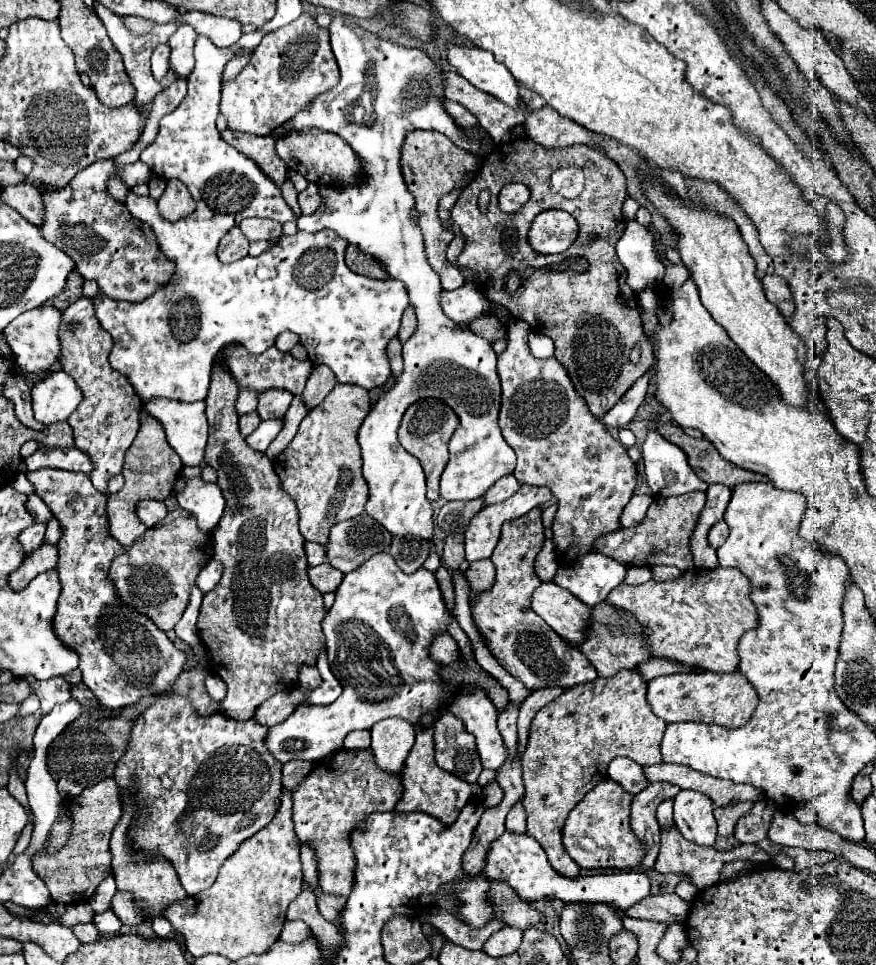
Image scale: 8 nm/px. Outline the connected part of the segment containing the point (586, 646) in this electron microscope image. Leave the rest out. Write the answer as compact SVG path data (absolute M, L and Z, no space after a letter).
M598 604L592 610L594 610L592 630L588 634L588 640L578 648L594 664L598 676L614 676L624 668L634 668L636 664L648 660L648 656L644 656L644 640L640 640L640 632L636 632L636 624L632 624L630 616L618 614L608 604Z

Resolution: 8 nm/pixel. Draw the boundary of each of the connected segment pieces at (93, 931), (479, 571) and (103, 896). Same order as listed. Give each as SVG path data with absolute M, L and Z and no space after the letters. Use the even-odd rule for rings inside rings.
M88 922L88 924L74 924L72 932L76 934L76 938L80 942L94 942L94 940L98 940L102 936L92 922Z
M486 558L486 560L480 560L480 562L472 562L470 568L466 570L466 578L468 578L470 588L472 588L470 596L476 596L478 592L492 586L492 580L494 580L494 564L492 564L492 560Z
M108 876L104 878L104 882L96 888L92 900L90 900L90 906L94 912L104 912L110 908L110 902L112 902L112 896L116 894L116 888L114 888L114 878Z

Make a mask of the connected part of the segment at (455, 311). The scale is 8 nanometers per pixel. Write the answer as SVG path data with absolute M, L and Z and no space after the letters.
M472 282L456 290L440 292L440 306L444 314L458 324L472 324L484 314L490 314L490 302L484 298L484 293Z

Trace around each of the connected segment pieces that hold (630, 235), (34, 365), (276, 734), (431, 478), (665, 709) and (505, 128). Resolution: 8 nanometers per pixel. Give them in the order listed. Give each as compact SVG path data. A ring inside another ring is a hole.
M636 220L628 222L624 236L616 244L618 258L626 270L626 284L634 292L644 292L658 288L664 278L664 264L660 262L654 238L648 228L640 226Z
M40 306L40 308L24 312L22 316L18 316L16 320L12 320L6 326L4 336L6 336L6 340L14 352L14 358L16 358L16 362L22 368L22 374L26 378L38 378L42 372L50 370L50 366L58 362L58 356L60 356L58 318L60 316L62 316L62 312L58 312L58 308Z
M382 552L372 556L360 568L344 574L342 584L338 586L336 602L322 620L322 630L328 648L328 662L332 674L338 678L344 692L340 694L338 700L322 708L298 706L282 724L272 726L268 730L268 740L266 740L272 756L278 762L290 762L296 758L314 762L314 760L322 760L330 752L340 750L348 732L370 730L374 724L378 724L384 718L398 716L408 720L410 724L418 724L424 714L430 714L434 720L438 720L442 714L454 714L466 724L464 728L470 734L474 734L476 748L482 758L482 766L498 770L506 756L506 748L496 726L498 710L494 702L488 698L488 692L478 684L468 684L468 692L466 692L466 686L460 686L458 690L458 684L442 680L440 676L442 664L438 664L430 656L430 644L438 634L448 630L450 620L452 614L446 608L438 582L434 574L426 568L418 568L414 574L404 574L396 566L392 556L388 552Z
M424 398L414 402L406 412L398 428L398 440L400 444L420 460L424 472L426 472L426 484L428 484L428 500L436 502L440 498L440 476L448 464L448 440L454 434L458 426L458 416L454 410L436 398Z
M686 672L658 676L648 682L648 702L652 712L664 722L706 722L718 724L726 730L744 726L758 706L754 686L740 672L712 674L712 672Z
M444 72L444 98L462 104L468 112L472 112L478 118L478 124L492 136L496 144L510 140L510 130L524 122L526 104L522 104L520 110L508 108L504 102L496 100L494 96L488 96L486 92L480 92L474 88L464 76L458 72Z

